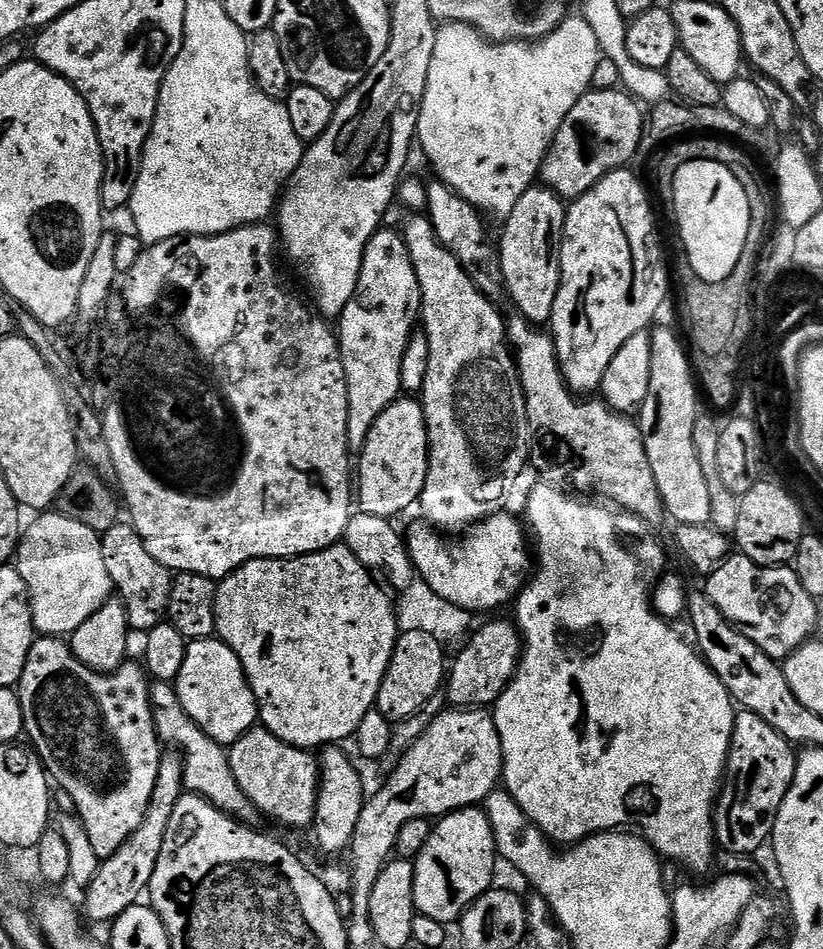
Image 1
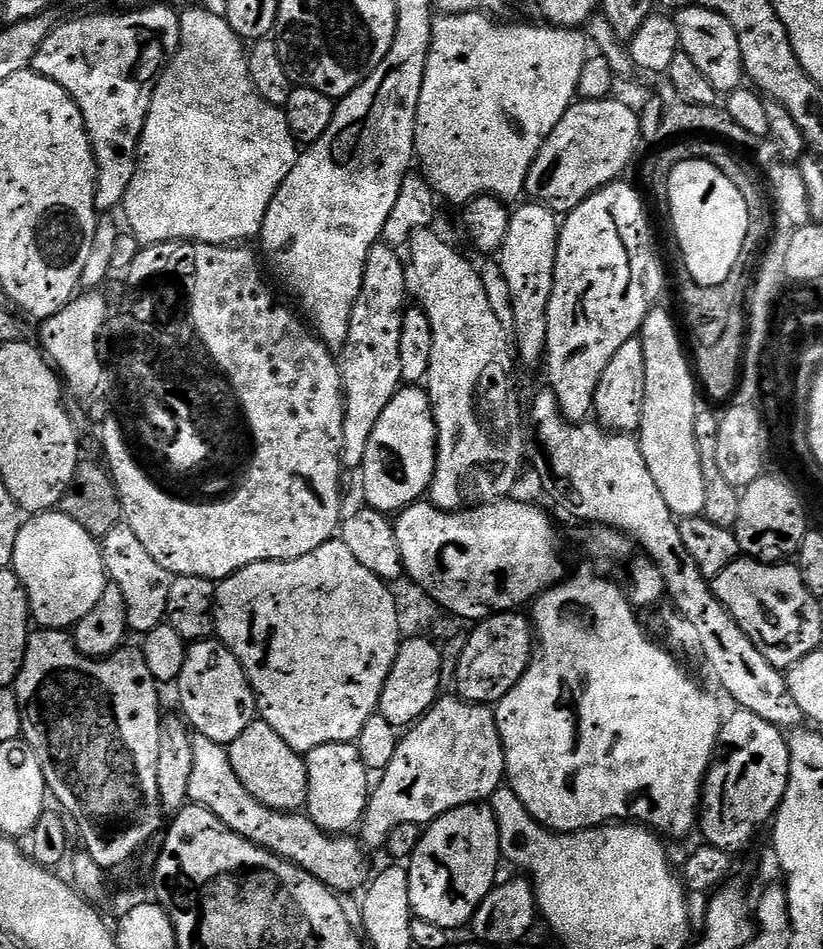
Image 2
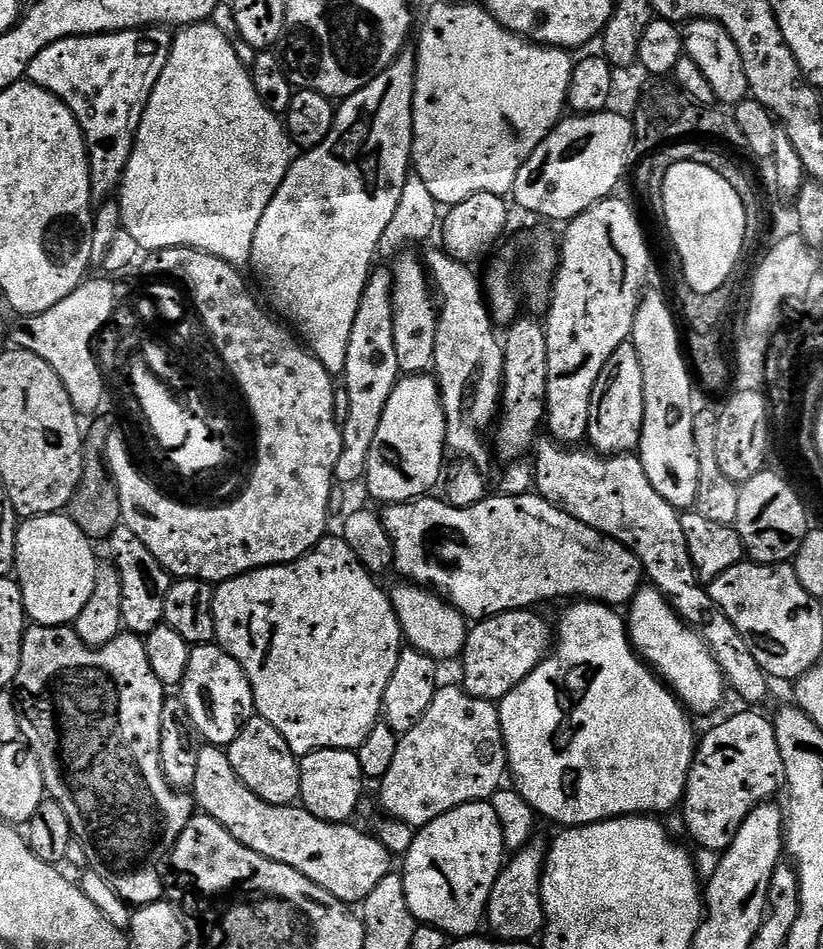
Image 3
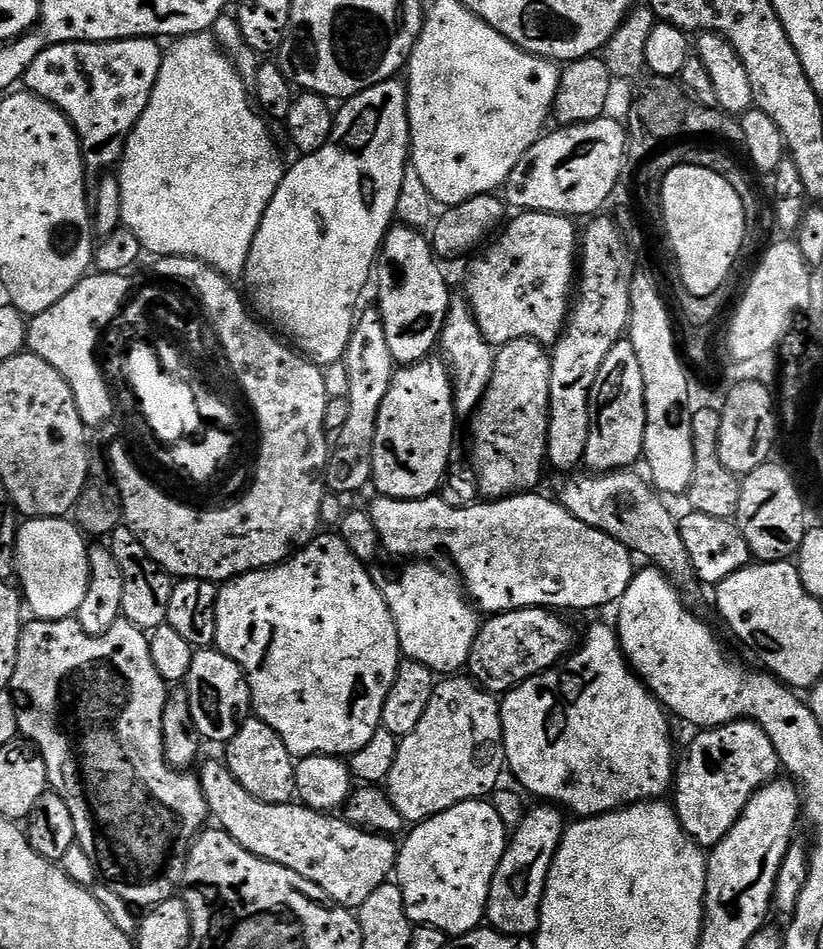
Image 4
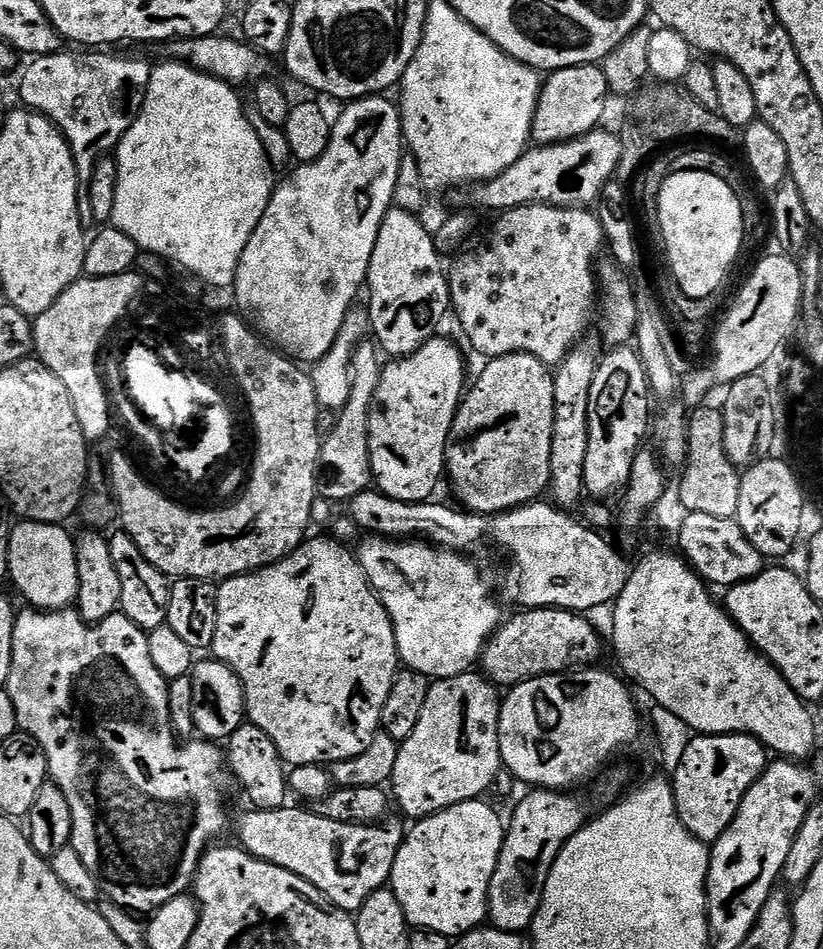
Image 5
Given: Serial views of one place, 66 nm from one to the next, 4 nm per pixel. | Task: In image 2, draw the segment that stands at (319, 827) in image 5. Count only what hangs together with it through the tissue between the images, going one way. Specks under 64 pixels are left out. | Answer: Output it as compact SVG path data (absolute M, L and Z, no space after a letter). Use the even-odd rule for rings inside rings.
M199 734L193 735L192 741L194 770L190 773L188 791L191 803L210 810L210 814L214 814L214 818L221 820L234 834L296 864L337 894L359 893L369 883L370 871L368 872L368 864L364 861L366 852L359 839L348 834L329 834L314 826L307 814L279 812L258 802L258 798L254 798L254 794L250 794L250 790L238 782L238 774L234 774L230 766L225 745Z

